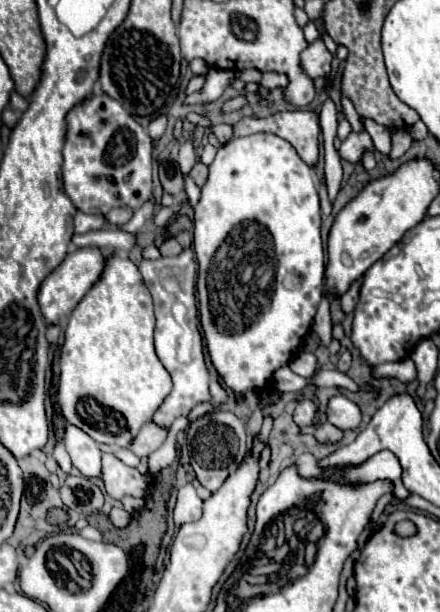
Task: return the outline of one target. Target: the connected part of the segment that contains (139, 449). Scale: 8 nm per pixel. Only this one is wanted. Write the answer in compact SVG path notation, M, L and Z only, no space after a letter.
M146 423L140 429L140 435L136 435L136 439L132 439L128 449L138 457L148 457L152 451L156 451L164 443L166 433L168 433L168 429L162 429L154 423Z

